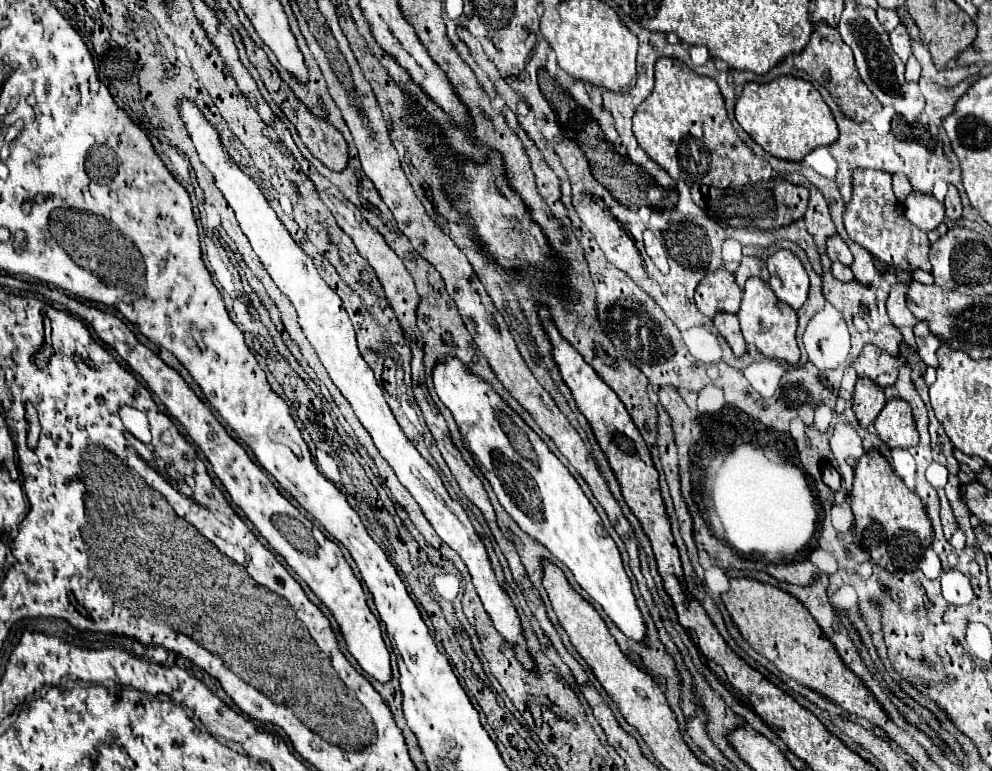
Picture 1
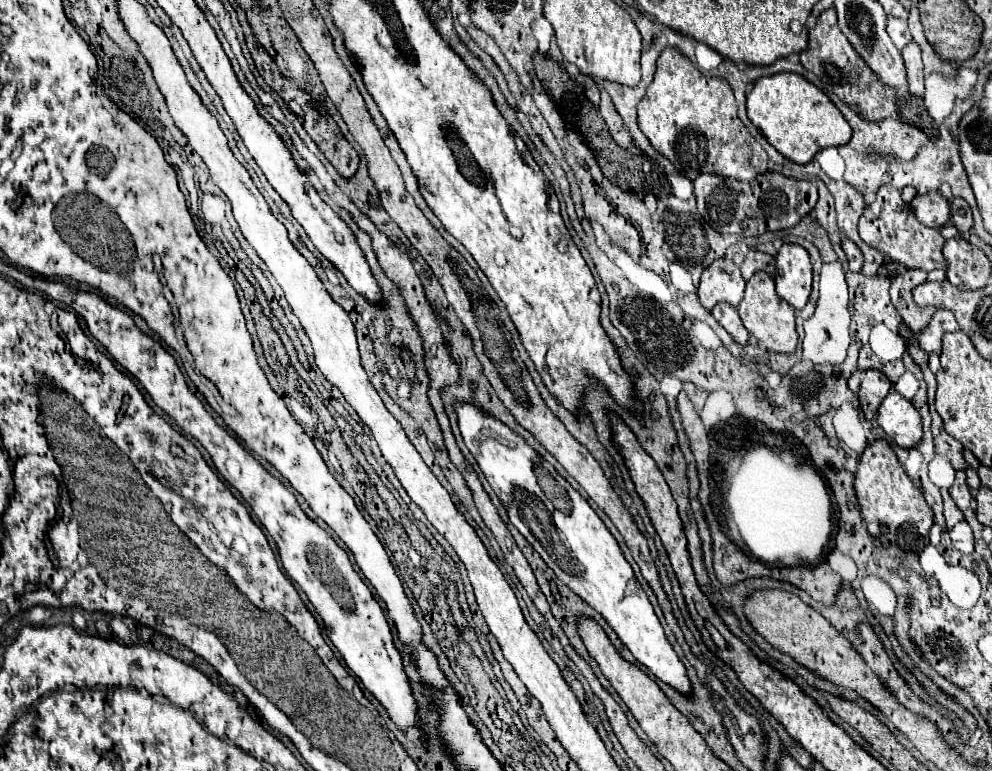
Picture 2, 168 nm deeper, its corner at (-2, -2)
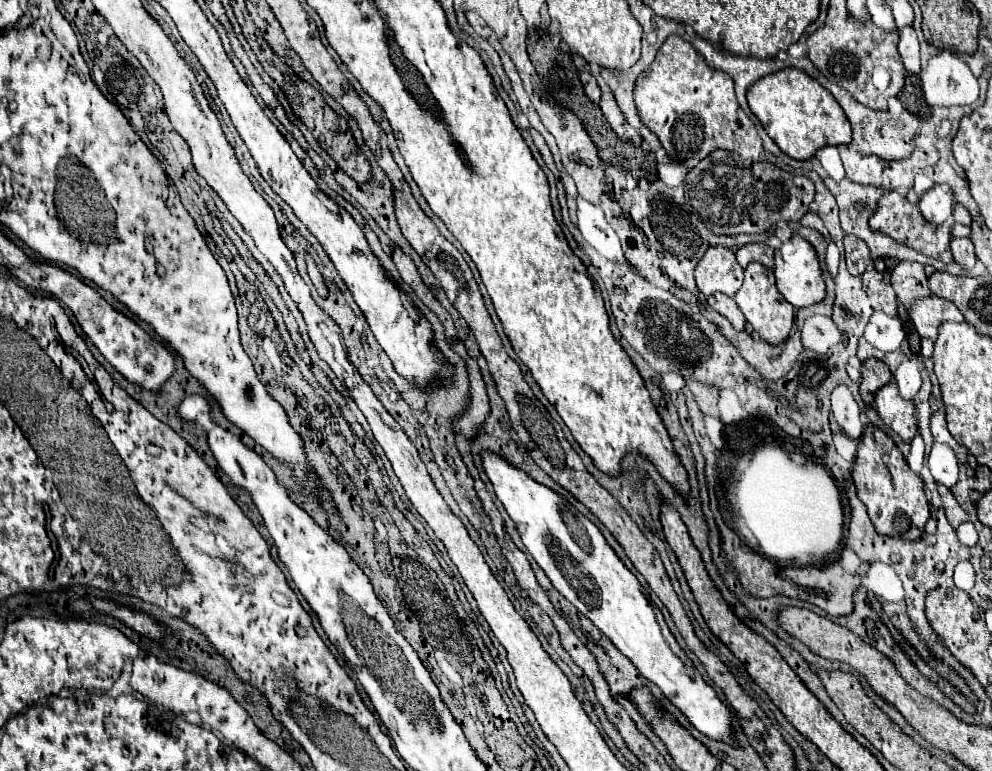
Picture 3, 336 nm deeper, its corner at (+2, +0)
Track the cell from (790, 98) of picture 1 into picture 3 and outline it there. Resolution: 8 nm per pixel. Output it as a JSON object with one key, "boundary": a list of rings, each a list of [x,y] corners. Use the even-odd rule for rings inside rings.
{"boundary":[[[786,68],[772,72],[760,78],[760,82],[752,84],[746,98],[752,114],[762,122],[768,136],[784,154],[794,160],[808,160],[826,144],[838,146],[850,142],[850,122],[840,104],[826,88],[822,88],[802,70]]]}

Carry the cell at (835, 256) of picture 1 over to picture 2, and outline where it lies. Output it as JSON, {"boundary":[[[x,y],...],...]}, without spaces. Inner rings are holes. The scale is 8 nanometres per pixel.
{"boundary":[[[844,238],[844,240],[842,240],[842,248],[844,248],[844,252],[846,252],[850,270],[852,270],[852,272],[860,272],[862,264],[864,264],[864,258],[862,258],[860,248],[858,248],[850,238]]]}

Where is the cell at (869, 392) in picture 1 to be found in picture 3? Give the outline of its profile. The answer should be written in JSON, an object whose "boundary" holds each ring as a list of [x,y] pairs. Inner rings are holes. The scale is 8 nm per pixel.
{"boundary":[[[866,360],[862,364],[862,382],[860,382],[860,396],[862,396],[862,402],[866,406],[870,406],[874,402],[874,396],[876,392],[886,386],[888,382],[892,380],[892,374],[888,370],[888,366],[880,360]]]}

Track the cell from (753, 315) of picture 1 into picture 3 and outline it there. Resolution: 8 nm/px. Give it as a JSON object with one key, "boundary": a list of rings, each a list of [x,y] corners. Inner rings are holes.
{"boundary":[[[758,262],[748,266],[744,270],[744,284],[742,284],[740,292],[734,296],[734,300],[736,300],[738,308],[742,310],[742,314],[746,316],[746,322],[752,324],[754,332],[758,332],[758,336],[762,340],[766,340],[768,344],[780,344],[780,342],[784,342],[784,338],[788,338],[788,334],[794,326],[794,308],[776,290],[774,272],[770,268],[758,264]]]}

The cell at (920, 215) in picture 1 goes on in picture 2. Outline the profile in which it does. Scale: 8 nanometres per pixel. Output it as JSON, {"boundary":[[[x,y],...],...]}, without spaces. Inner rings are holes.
{"boundary":[[[928,192],[928,194],[918,194],[912,200],[916,206],[914,214],[922,224],[928,224],[930,228],[942,228],[950,222],[950,202],[940,194],[940,192]]]}

